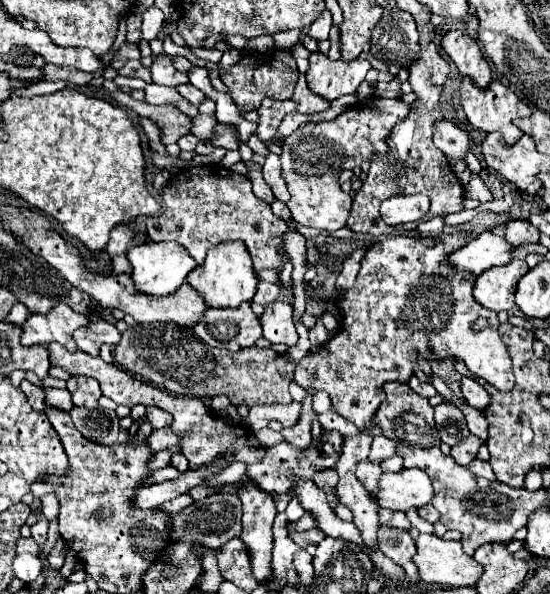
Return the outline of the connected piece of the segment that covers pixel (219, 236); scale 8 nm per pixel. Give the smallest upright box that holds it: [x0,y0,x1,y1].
[147,165,287,271]

